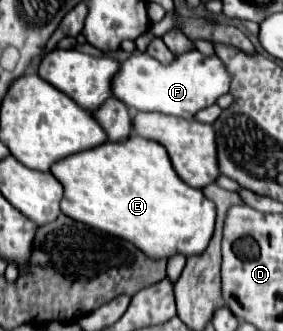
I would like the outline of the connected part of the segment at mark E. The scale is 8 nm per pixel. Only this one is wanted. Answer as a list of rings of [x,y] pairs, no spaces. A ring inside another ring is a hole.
[[[131,134],[127,140],[105,142],[105,146],[61,158],[50,171],[65,190],[63,214],[129,240],[151,258],[169,258],[175,252],[201,254],[213,236],[213,202],[207,202],[201,190],[187,186],[175,174],[167,150],[159,142]]]

